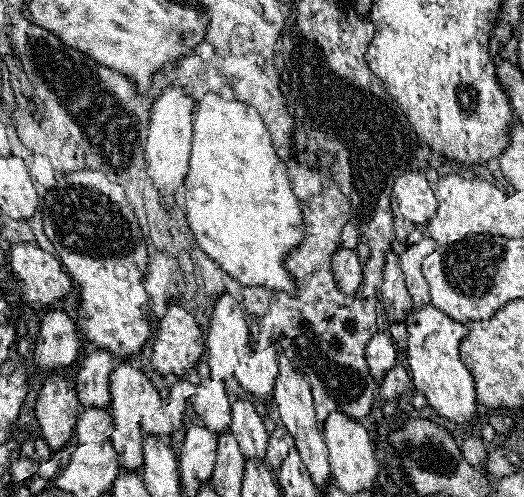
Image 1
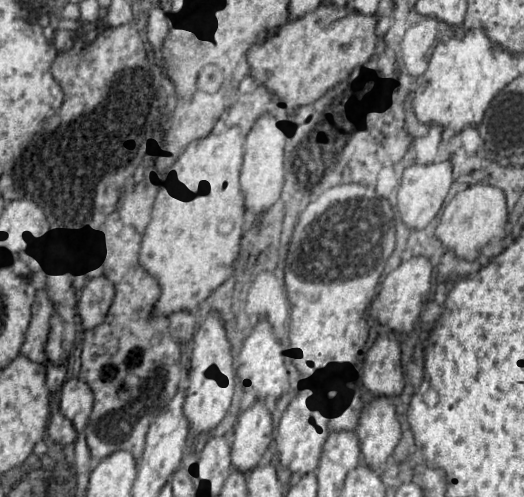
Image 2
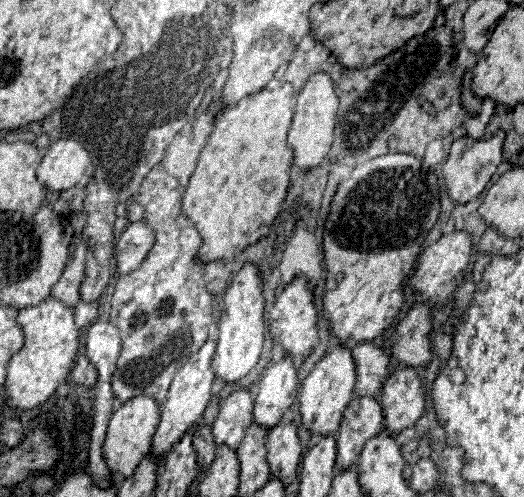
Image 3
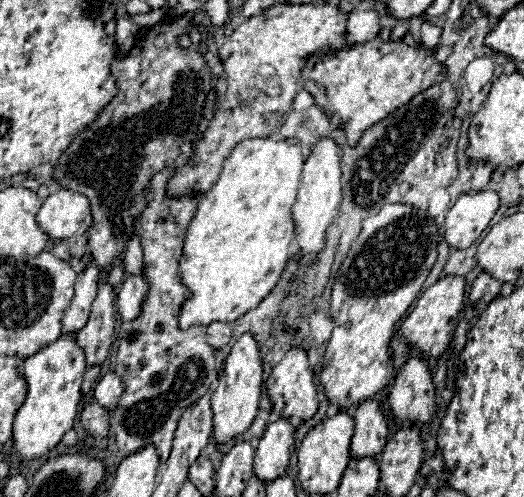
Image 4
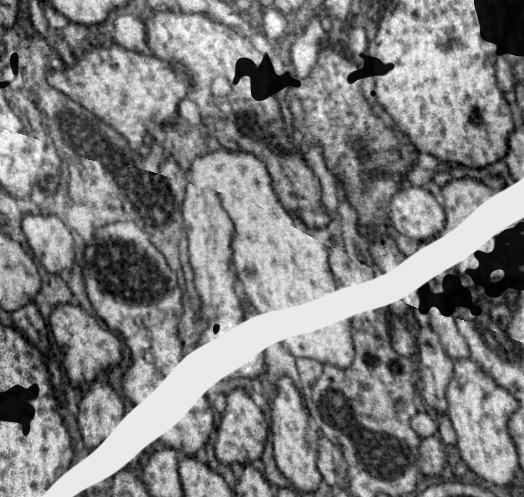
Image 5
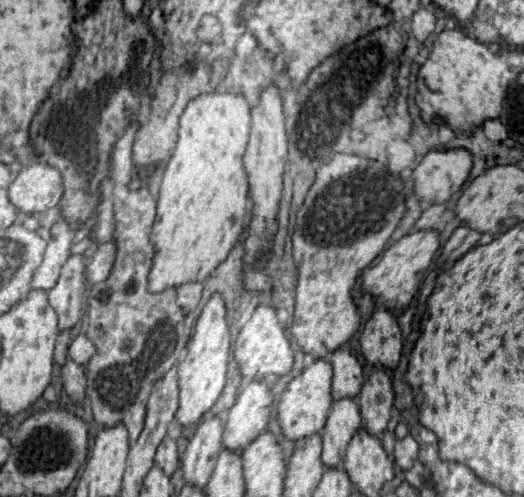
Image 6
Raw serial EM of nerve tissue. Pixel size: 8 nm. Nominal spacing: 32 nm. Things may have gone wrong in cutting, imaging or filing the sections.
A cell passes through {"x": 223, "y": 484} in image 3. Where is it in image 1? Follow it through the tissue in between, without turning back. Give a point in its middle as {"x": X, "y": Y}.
{"x": 259, "y": 495}

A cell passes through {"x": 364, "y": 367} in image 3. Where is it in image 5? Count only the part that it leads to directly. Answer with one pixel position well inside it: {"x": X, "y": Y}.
{"x": 161, "y": 475}

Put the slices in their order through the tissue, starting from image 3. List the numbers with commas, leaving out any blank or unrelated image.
3, 2, 1, 4, 6, 5

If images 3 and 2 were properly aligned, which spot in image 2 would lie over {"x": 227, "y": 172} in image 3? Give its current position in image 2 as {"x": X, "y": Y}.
{"x": 183, "y": 217}

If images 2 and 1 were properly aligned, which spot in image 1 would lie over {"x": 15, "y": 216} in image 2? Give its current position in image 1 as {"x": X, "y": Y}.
{"x": 418, "y": 189}

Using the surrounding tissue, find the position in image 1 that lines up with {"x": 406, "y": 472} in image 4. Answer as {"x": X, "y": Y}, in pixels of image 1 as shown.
{"x": 51, "y": 426}

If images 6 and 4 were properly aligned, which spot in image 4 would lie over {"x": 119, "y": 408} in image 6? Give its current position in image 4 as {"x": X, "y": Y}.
{"x": 146, "y": 436}

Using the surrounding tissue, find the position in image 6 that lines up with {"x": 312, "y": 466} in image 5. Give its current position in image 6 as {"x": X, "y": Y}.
{"x": 181, "y": 403}

